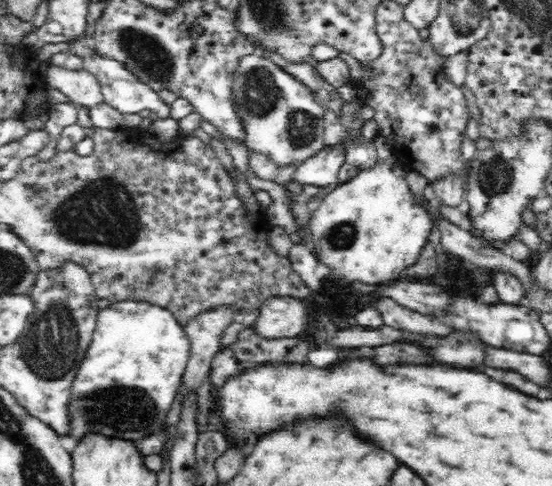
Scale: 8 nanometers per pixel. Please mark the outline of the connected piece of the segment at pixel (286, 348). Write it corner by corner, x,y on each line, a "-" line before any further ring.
250,325
238,331
236,341
230,343
224,349
218,349
212,359
210,359
210,370
208,370
208,379
210,379
210,395
212,397
212,406
208,411
208,421
210,429
222,433
226,441
230,443
234,434
228,431
230,424
227,419
221,417
221,389
235,377
241,376
252,369
258,367
286,367
286,365
306,365
308,363
308,353
317,347
312,337
307,335
296,335
294,337
266,337
258,332
258,326

